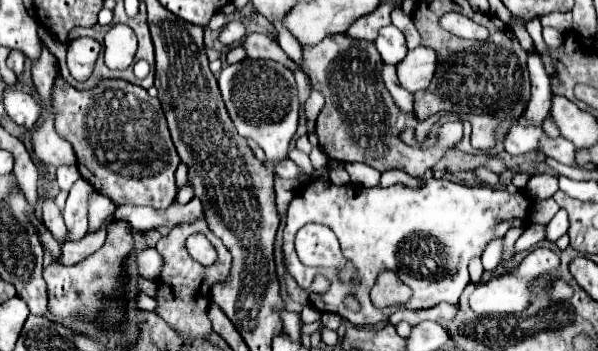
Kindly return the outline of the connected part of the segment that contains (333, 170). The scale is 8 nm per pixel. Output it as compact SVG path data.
M344 165L330 167L328 175L330 175L330 181L332 181L332 183L338 183L338 185L342 185L342 183L350 183L350 177L346 175L346 169L344 169Z

